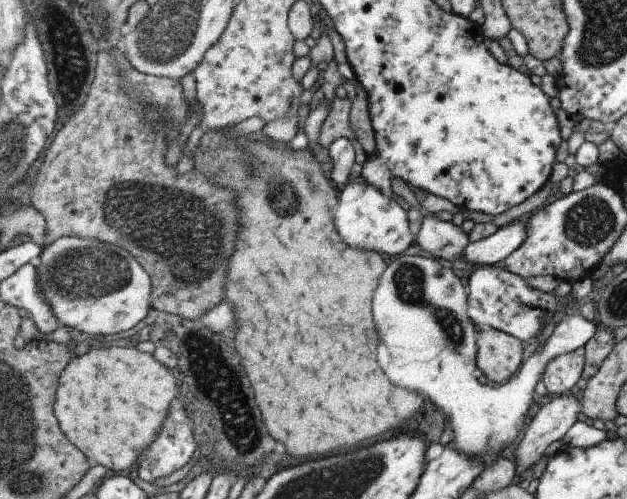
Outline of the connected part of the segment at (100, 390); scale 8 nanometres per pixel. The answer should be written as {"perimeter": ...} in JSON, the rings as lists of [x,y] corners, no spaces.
{"perimeter":[[[106,347],[89,350],[82,358],[78,356],[62,375],[58,392],[57,415],[70,440],[86,450],[86,456],[94,464],[106,466],[109,471],[124,473],[130,470],[142,454],[156,442],[169,418],[170,410],[178,398],[177,375],[169,366],[160,362],[155,354],[142,352],[137,347]]]}

